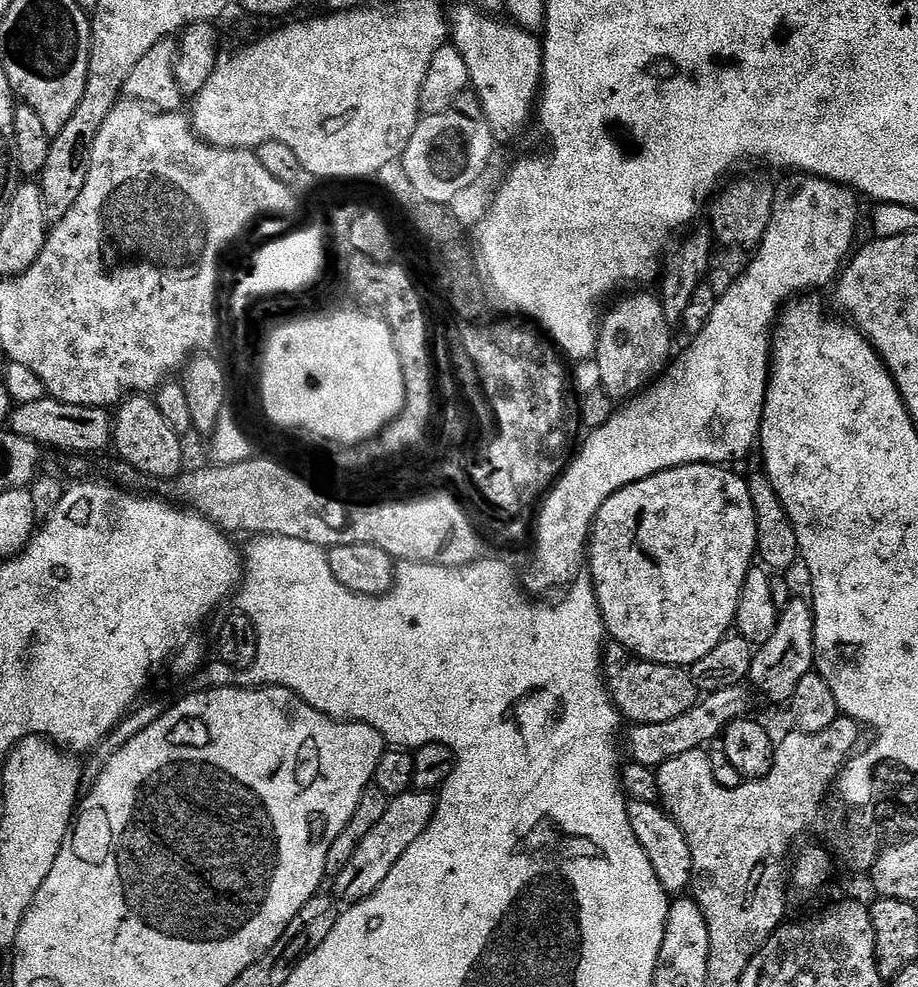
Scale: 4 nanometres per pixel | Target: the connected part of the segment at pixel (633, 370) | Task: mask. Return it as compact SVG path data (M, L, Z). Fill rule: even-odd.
M650 294L630 296L605 318L603 315L594 357L600 369L601 391L614 400L624 402L659 377L667 369L673 355L670 327L672 324L664 312L663 303Z

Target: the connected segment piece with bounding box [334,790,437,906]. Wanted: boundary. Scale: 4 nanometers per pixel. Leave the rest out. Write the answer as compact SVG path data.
M404 790L391 797L388 809L380 816L380 821L360 840L360 845L352 852L352 857L344 864L344 869L336 876L337 901L351 906L367 900L386 882L386 874L394 870L394 866L406 850L414 842L418 842L420 835L430 826L433 816L436 815L437 797L428 790Z

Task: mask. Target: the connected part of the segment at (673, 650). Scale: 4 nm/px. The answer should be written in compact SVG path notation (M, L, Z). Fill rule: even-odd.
M683 464L677 468L667 468L653 476L642 478L622 490L618 490L598 510L596 521L590 529L590 539L586 549L586 568L590 573L592 584L596 588L596 597L600 613L604 619L607 635L612 636L621 649L627 650L633 657L650 664L674 665L690 668L699 660L706 658L718 642L733 631L738 610L738 598L742 594L744 579L754 566L758 553L756 550L756 515L754 502L748 489L748 480L732 472L731 467L719 464Z

